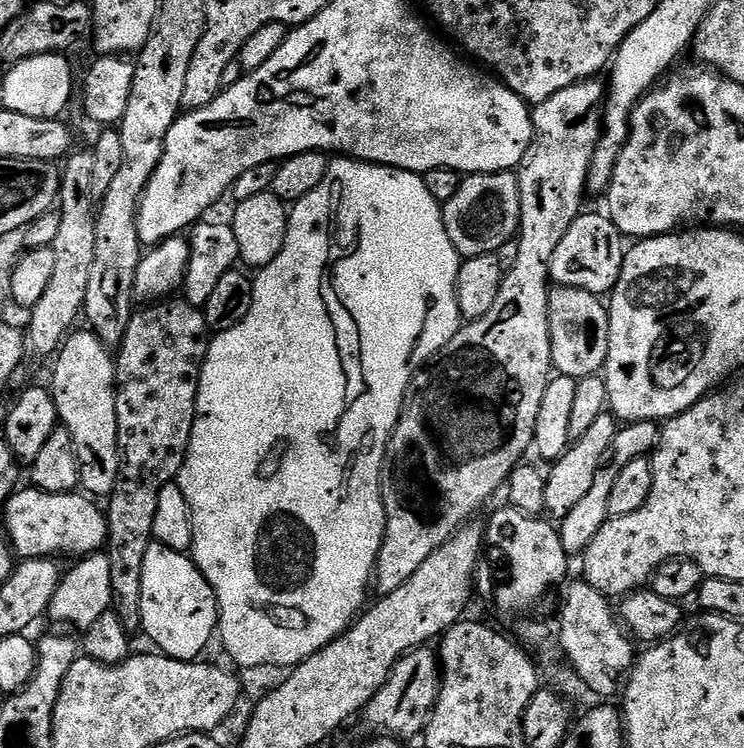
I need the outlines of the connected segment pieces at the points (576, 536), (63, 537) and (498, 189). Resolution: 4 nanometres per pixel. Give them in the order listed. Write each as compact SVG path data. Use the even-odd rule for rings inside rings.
M643 420L634 424L625 423L623 426L617 427L616 437L610 446L608 455L594 474L594 486L590 486L586 498L581 498L578 506L574 506L574 510L570 510L570 514L566 514L559 521L560 541L568 553L582 554L588 549L590 542L594 542L598 530L602 530L602 526L610 518L608 515L610 494L608 492L618 479L618 474L622 474L622 470L626 470L626 466L630 466L630 462L643 456L651 457L660 442L660 429L661 425L654 420Z
M33 486L19 489L4 505L6 534L21 559L49 559L58 554L83 558L96 554L108 542L108 517L85 493L46 493Z
M515 171L478 172L460 181L458 194L443 205L444 225L461 257L494 254L520 230L520 181Z

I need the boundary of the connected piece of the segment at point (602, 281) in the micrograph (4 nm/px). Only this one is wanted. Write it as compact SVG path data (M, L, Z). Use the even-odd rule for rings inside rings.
M585 211L566 230L562 243L558 245L554 258L550 258L550 280L553 285L574 290L586 290L590 294L604 298L616 287L622 274L625 237L614 226L607 214Z

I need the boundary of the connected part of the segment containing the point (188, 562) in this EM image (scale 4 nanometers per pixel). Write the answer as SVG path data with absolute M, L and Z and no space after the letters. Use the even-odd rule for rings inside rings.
M153 542L147 547L145 561L142 564L142 614L141 629L159 647L163 655L174 660L195 661L210 645L219 625L219 608L213 588L195 561L187 554L170 549L161 543Z

